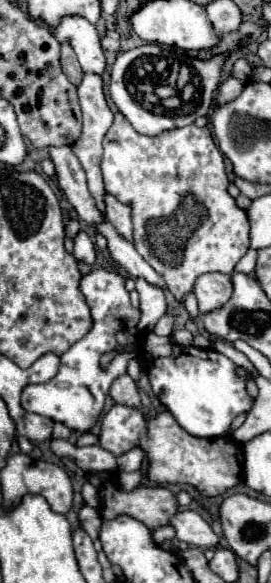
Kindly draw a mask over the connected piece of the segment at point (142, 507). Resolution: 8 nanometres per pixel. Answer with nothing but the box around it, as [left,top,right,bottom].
[101,483,179,529]

